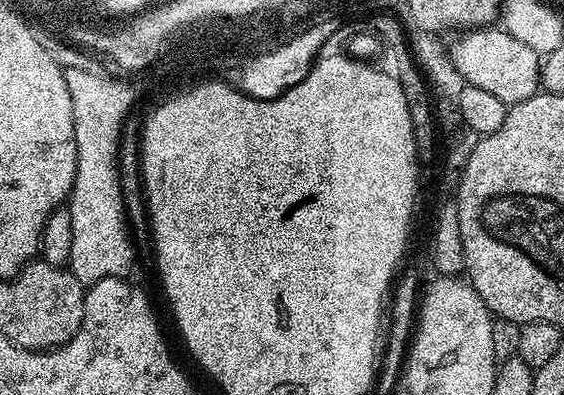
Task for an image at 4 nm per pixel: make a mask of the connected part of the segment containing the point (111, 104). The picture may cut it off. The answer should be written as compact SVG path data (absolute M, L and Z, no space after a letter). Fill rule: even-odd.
M71 67L64 69L63 75L73 104L73 132L75 133L75 151L77 152L77 176L69 199L69 209L73 220L73 252L71 253L69 269L71 274L77 276L77 280L86 288L97 280L127 278L130 275L131 265L135 262L135 246L131 243L131 230L127 227L127 206L123 203L123 186L119 183L119 127L121 127L119 118L123 115L123 96L125 96L125 92L123 90L115 90L115 86L111 86L111 84L107 84L105 90L99 90L97 82L89 82L89 74L79 74L78 69Z

